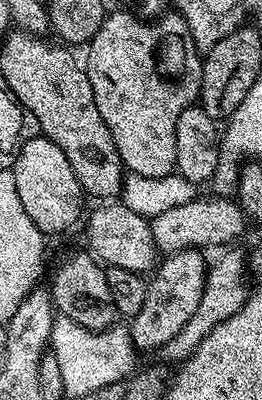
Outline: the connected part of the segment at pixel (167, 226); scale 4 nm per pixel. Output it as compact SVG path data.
M228 195L197 196L195 200L163 211L157 217L151 218L152 235L157 250L167 255L183 249L201 249L208 251L211 245L228 247L236 243L244 233L246 218L239 204Z

